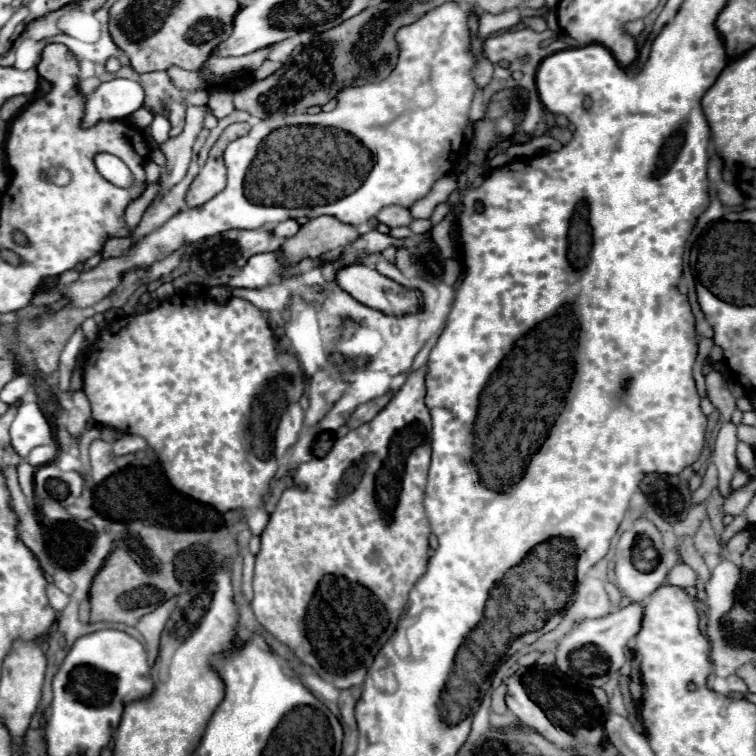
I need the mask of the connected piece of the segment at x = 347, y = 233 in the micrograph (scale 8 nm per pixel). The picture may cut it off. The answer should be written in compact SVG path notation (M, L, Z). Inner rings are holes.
M318 216L308 220L294 238L282 244L284 262L298 262L306 256L320 258L324 252L348 246L356 242L360 230L352 224L344 224L334 216Z

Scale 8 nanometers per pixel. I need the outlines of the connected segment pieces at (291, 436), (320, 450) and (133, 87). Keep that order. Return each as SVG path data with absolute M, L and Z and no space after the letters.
M290 404L276 430L276 458L282 458L286 450L296 444L298 434L302 430L302 420L304 420L304 412L300 404Z
M320 432L314 442L314 456L326 456L334 446L334 440L336 440L334 432Z
M114 78L102 82L90 96L86 96L82 128L90 128L96 122L124 120L142 106L144 90L138 82L126 78Z

